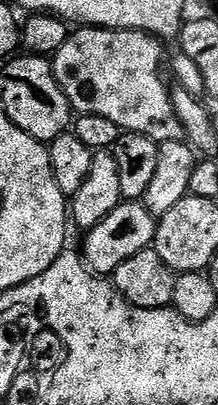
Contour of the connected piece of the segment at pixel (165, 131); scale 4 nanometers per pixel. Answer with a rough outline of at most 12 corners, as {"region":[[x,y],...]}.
{"region":[[80,26],[51,57],[73,113],[184,140],[148,44]]}

